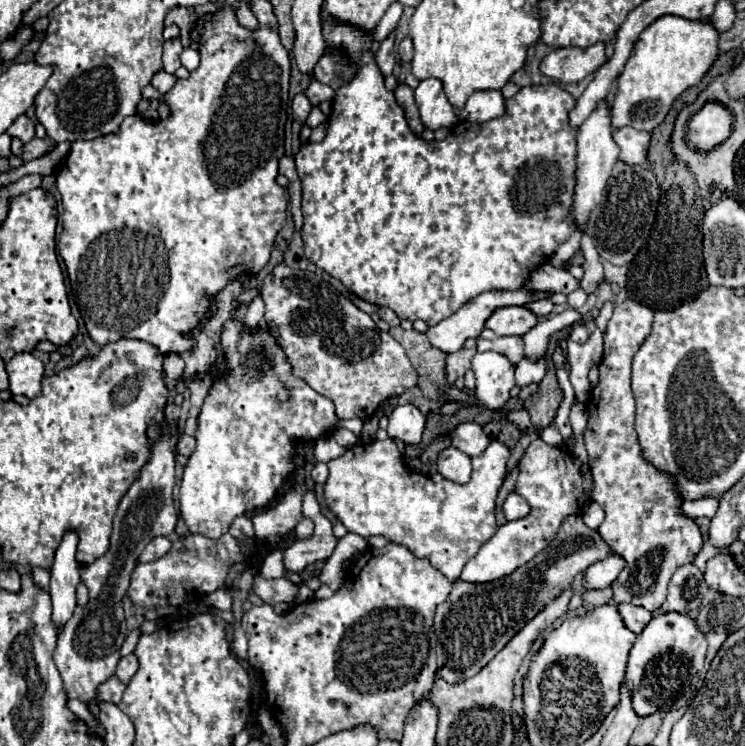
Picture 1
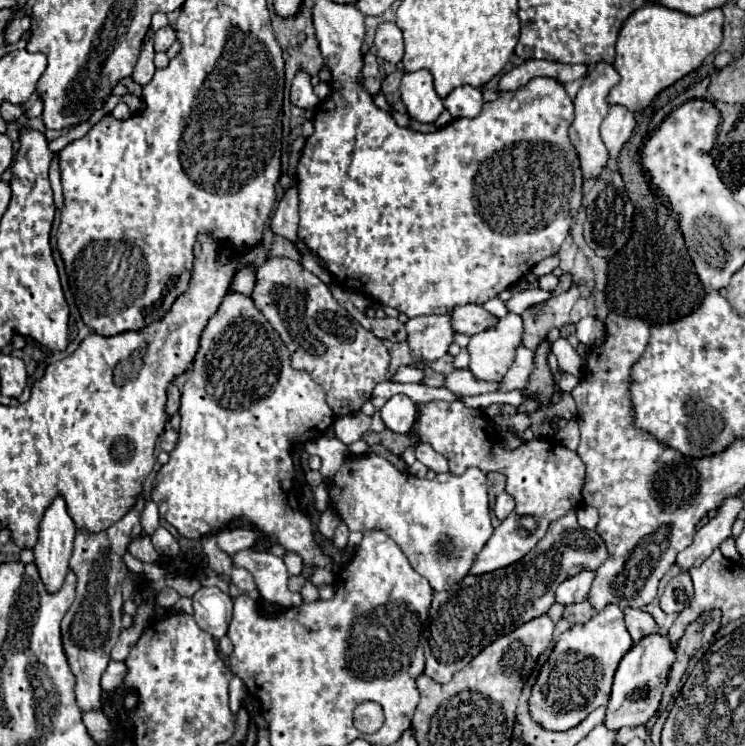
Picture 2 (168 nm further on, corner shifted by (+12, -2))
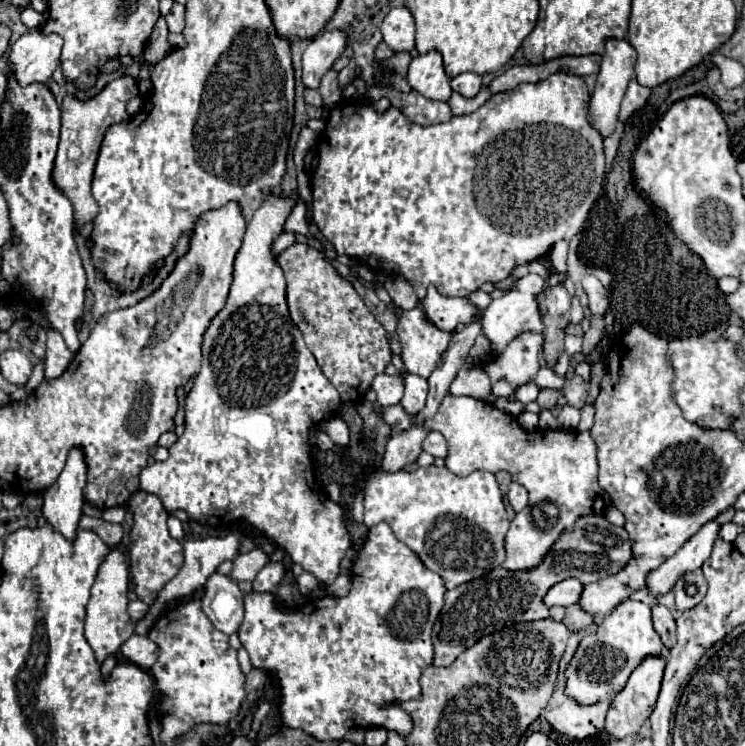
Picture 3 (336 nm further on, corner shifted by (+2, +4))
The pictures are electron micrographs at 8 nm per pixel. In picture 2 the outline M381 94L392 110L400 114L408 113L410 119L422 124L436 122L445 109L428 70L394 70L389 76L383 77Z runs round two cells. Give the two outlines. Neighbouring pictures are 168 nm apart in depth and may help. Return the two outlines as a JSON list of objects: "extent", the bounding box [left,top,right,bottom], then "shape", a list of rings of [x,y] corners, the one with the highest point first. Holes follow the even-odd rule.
[{"extent":[381,70,407,114],"shape":[[[394,70],[389,76],[383,77],[381,83],[381,94],[385,97],[385,100],[392,107],[392,110],[396,110],[400,114],[406,114],[407,108],[404,102],[401,100],[400,85],[402,77],[404,77],[402,70]]]},{"extent":[400,70,445,124],"shape":[[[428,70],[405,72],[401,80],[400,93],[409,118],[422,124],[436,122],[445,109],[443,99],[436,93],[433,76]]]}]

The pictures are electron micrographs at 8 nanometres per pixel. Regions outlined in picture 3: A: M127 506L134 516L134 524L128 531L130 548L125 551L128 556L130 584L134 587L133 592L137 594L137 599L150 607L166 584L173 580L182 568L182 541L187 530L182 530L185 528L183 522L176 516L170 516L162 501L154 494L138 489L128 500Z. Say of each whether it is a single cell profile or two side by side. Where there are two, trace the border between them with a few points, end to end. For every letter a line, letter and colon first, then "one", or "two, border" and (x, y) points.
A: two, border (169, 515), (166, 521), (167, 529), (173, 537), (181, 542)

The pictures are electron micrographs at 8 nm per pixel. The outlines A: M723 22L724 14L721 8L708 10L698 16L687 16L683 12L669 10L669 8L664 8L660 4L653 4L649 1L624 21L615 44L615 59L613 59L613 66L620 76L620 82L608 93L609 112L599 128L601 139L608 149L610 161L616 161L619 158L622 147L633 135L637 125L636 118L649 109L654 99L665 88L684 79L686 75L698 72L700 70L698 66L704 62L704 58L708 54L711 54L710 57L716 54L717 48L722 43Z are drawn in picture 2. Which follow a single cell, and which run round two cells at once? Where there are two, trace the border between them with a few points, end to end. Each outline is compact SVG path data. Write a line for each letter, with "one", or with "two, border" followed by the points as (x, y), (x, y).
A: two, border (609, 107), (616, 104), (622, 105), (629, 109), (636, 117)

